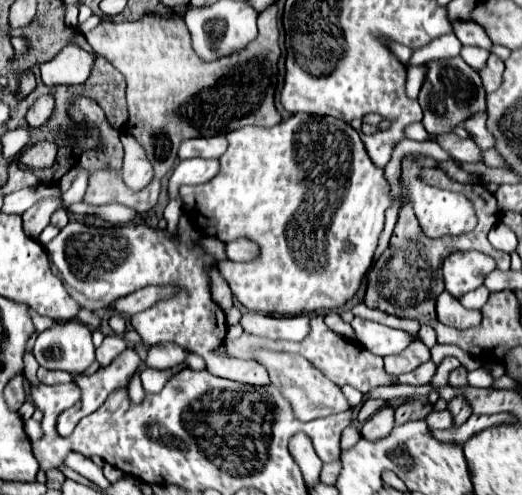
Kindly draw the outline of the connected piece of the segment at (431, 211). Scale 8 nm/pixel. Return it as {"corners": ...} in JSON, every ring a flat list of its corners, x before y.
{"corners":[[407,155,409,161,403,163,403,195,401,195,401,203,411,201,415,207,415,215,425,231,425,235,429,237,445,237,445,235,461,235,461,233,469,233,475,225,477,225,477,217,475,211,471,207,471,201,463,195,463,193,453,193,453,191,445,191,439,187,431,187,423,181,417,179,417,171,419,165,427,165,427,167,435,167,435,161,429,157,413,157]]}

